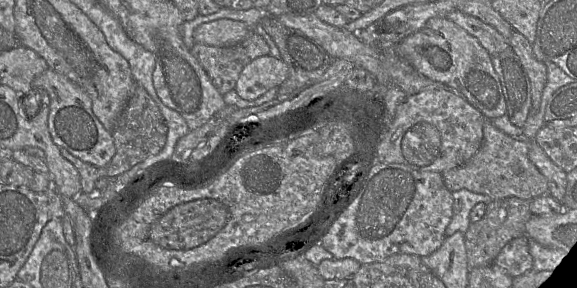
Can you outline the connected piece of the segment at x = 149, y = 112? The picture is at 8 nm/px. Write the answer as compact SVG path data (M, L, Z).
M135 82L133 93L112 132L116 153L107 166L98 167L83 162L62 147L60 147L60 153L78 170L82 192L90 194L95 188L98 179L102 177L118 177L148 157L157 155L166 144L167 133L167 123L159 107L148 92L140 84Z

